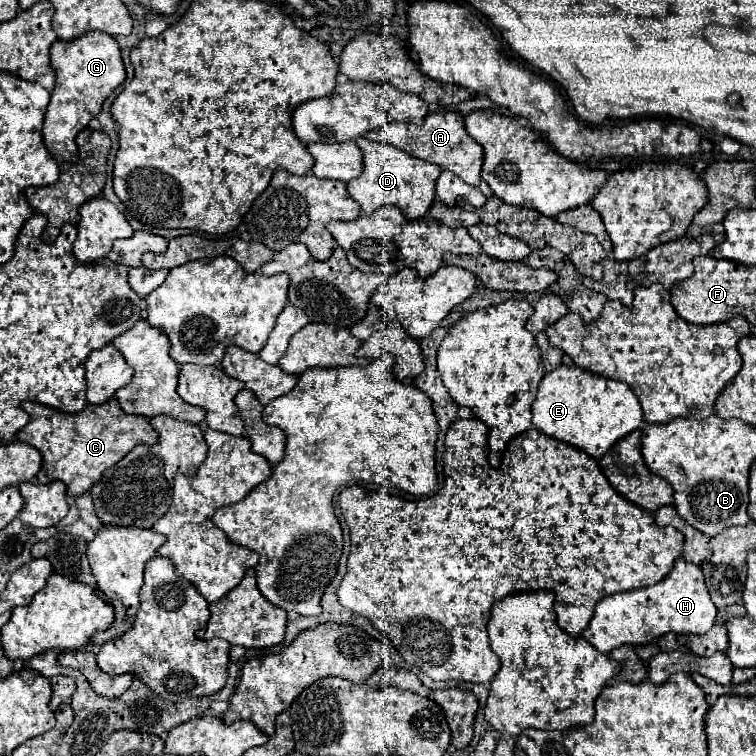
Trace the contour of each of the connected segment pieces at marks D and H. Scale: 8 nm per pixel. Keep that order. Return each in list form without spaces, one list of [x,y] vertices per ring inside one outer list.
[[[358,137],[356,143],[364,153],[364,171],[358,179],[348,183],[348,193],[360,205],[362,215],[368,215],[374,209],[390,203],[396,205],[408,219],[424,217],[430,209],[430,203],[434,203],[434,187],[442,169],[434,163],[406,155],[394,145],[376,143],[366,137]]]
[[[678,559],[660,583],[602,599],[596,605],[594,617],[582,637],[598,651],[610,653],[620,645],[650,644],[666,633],[706,633],[714,625],[714,617],[716,607],[706,591],[702,569],[694,563]]]

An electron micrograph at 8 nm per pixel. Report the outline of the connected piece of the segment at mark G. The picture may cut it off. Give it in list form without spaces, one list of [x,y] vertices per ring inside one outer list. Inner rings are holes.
[[[90,33],[72,41],[56,41],[50,47],[50,63],[56,71],[56,87],[50,95],[44,117],[42,139],[56,161],[78,161],[76,135],[94,119],[108,95],[124,83],[126,69],[120,57],[120,47],[108,33]]]

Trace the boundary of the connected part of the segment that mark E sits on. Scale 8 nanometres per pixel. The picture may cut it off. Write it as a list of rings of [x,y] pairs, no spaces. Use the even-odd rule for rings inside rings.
[[[560,365],[540,381],[532,403],[532,423],[542,435],[566,441],[586,451],[590,457],[600,459],[612,443],[642,427],[642,411],[638,407],[638,397],[626,383],[588,373],[576,365]]]

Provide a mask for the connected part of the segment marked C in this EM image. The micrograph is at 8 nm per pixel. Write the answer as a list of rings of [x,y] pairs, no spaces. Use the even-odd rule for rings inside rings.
[[[116,399],[102,405],[86,405],[80,413],[64,413],[42,403],[26,401],[22,409],[32,417],[30,423],[18,433],[18,441],[32,445],[42,455],[42,469],[38,473],[40,483],[62,481],[66,483],[68,495],[82,495],[92,487],[100,475],[114,467],[122,457],[126,457],[138,443],[156,445],[158,433],[152,429],[148,419],[140,415],[126,415]]]

